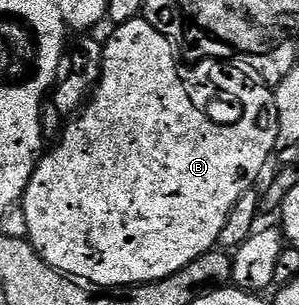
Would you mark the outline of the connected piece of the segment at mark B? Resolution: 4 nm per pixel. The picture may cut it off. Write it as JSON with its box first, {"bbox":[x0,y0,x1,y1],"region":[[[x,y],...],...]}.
{"bbox":[23,17,279,288],"region":[[[145,17],[131,20],[112,32],[114,34],[105,46],[105,59],[101,62],[101,83],[98,86],[96,83],[95,93],[88,105],[64,127],[61,139],[50,149],[53,151],[50,154],[48,151],[38,162],[23,199],[28,241],[33,243],[37,255],[48,266],[53,266],[62,274],[93,288],[128,288],[146,282],[158,282],[214,249],[220,243],[223,224],[227,224],[231,208],[235,208],[237,201],[254,189],[257,177],[264,172],[265,165],[269,162],[269,153],[277,150],[276,137],[279,136],[279,109],[276,102],[269,102],[269,110],[261,110],[261,118],[257,118],[257,110],[248,110],[249,118],[238,117],[230,126],[212,122],[193,103],[193,98],[177,71],[178,55],[175,53],[174,43],[170,42],[167,36],[163,36],[163,32],[156,30]]]}

